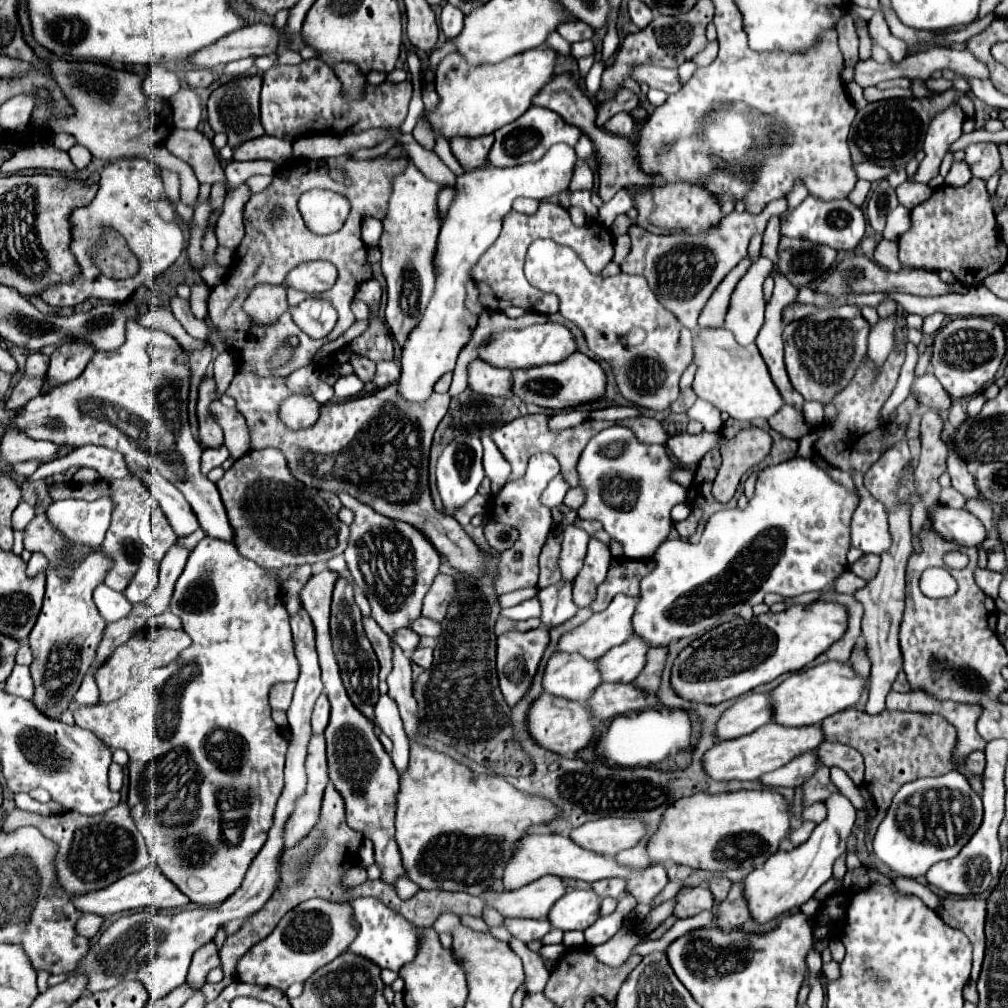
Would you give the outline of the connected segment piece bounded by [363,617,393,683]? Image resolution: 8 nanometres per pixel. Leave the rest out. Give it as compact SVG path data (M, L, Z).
M363 617L363 627L365 627L365 633L367 633L367 637L369 637L371 645L373 645L373 651L377 655L377 659L379 659L379 665L381 665L379 679L381 679L381 683L385 683L385 679L389 675L389 669L393 667L389 637L381 631L381 627L371 617Z

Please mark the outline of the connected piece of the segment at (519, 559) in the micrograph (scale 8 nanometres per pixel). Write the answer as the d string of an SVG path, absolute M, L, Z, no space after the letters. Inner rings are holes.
M543 453L533 455L529 459L527 473L521 479L509 481L503 487L503 491L493 497L493 517L499 523L507 523L507 525L517 527L521 533L519 539L515 541L515 545L509 547L507 551L503 551L499 557L499 575L495 579L497 593L507 593L507 591L521 589L521 587L537 587L537 575L539 575L537 557L539 557L541 547L553 527L551 511L539 503L539 497L557 473L559 473L559 463L553 455L543 455Z

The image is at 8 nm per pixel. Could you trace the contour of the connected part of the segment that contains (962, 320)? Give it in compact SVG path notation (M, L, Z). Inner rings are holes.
M959 317L945 323L933 339L931 349L931 367L933 375L939 379L943 389L959 399L979 393L985 385L989 385L1001 365L1005 355L1005 335L1003 329L985 317Z

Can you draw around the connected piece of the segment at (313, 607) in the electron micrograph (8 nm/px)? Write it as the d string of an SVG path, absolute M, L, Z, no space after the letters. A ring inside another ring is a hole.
M323 569L321 573L313 575L309 583L301 591L303 607L309 611L315 631L317 631L317 653L319 653L319 665L321 665L321 679L325 685L325 695L331 703L331 721L325 729L327 739L327 771L329 779L333 781L335 789L345 801L345 813L347 813L347 825L355 831L361 831L365 839L371 839L375 849L375 865L381 869L381 881L393 885L393 879L399 879L405 875L405 869L401 865L399 847L395 843L395 827L393 827L393 815L395 815L395 793L399 789L399 773L393 767L391 757L385 753L383 745L379 743L377 735L373 733L373 723L353 707L353 703L347 699L347 691L339 677L339 667L331 651L331 637L329 637L329 605L331 605L331 593L339 579L339 573Z

